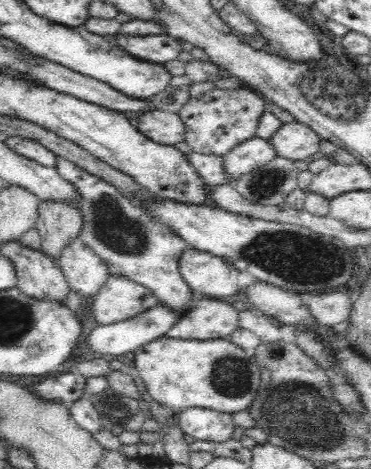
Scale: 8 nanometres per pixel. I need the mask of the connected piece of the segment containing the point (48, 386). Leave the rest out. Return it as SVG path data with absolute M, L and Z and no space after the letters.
M71 371L59 372L61 376L55 378L47 378L39 384L33 386L34 394L49 400L50 402L59 402L67 407L84 397L85 388L87 386L87 377L80 374L73 374Z

